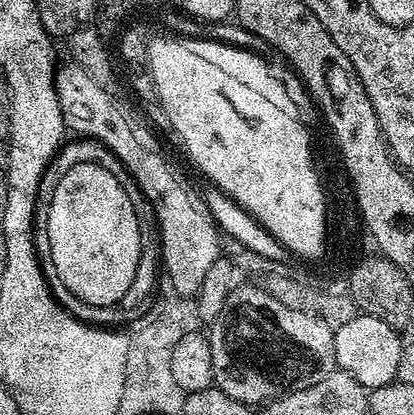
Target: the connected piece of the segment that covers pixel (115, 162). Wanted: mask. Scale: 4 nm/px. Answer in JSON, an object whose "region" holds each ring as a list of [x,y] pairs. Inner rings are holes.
{"region":[[[109,148],[104,152],[104,160],[99,160],[97,165],[102,166],[102,170],[110,170],[110,174],[114,174],[114,178],[118,178],[118,186],[122,186],[122,190],[126,190],[126,198],[130,198],[130,206],[134,206],[134,215],[138,217],[138,230],[142,238],[140,257],[138,258],[138,270],[134,274],[134,282],[130,282],[130,290],[126,290],[126,294],[120,299],[118,306],[111,308],[92,308],[88,304],[79,303],[76,296],[69,292],[64,293],[62,303],[65,310],[72,313],[78,320],[85,322],[103,321],[103,323],[108,326],[120,326],[125,322],[135,321],[138,313],[153,299],[154,293],[157,291],[156,271],[159,273],[162,268],[160,227],[158,226],[158,218],[156,217],[154,206],[144,197],[140,185],[138,185],[136,179],[129,174],[127,166],[122,163]],[[100,319],[104,319],[105,321]],[[123,320],[128,321],[123,322]]]}

